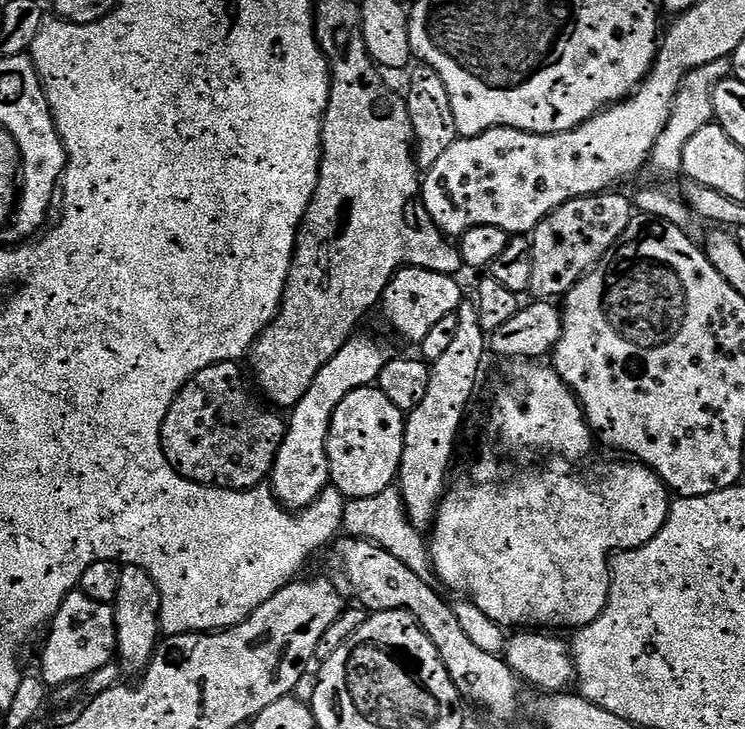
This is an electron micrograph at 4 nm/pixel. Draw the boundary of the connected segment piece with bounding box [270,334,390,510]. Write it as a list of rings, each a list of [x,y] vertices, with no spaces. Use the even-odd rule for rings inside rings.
[[[353,335],[352,339],[346,342],[346,346],[342,346],[342,350],[338,350],[338,354],[334,354],[334,358],[330,358],[330,362],[326,366],[322,366],[322,370],[318,370],[314,382],[310,382],[310,390],[306,390],[306,398],[302,398],[302,402],[298,402],[290,410],[290,415],[286,420],[282,446],[276,455],[270,477],[273,492],[271,495],[274,500],[274,495],[276,495],[276,500],[280,503],[277,505],[281,509],[311,509],[315,505],[312,503],[323,494],[324,487],[326,489],[329,487],[332,475],[328,461],[328,435],[330,434],[330,422],[334,418],[334,410],[338,410],[338,406],[342,406],[342,398],[346,398],[346,394],[354,394],[354,390],[375,385],[379,381],[380,371],[384,369],[386,362],[390,359],[390,352],[387,352],[374,337],[360,335]]]

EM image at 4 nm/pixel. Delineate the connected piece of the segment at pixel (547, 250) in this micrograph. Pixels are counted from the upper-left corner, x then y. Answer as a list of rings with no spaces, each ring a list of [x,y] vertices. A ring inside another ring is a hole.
[[[620,190],[600,192],[597,196],[583,196],[574,198],[558,210],[554,210],[546,218],[538,222],[538,226],[530,234],[532,245],[530,246],[530,286],[528,292],[536,300],[555,301],[557,298],[567,296],[568,292],[580,279],[597,267],[619,244],[626,226],[630,226],[634,215],[633,201],[624,197]]]

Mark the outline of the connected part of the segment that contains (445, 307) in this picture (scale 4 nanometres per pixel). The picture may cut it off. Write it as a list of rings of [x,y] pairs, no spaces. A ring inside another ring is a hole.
[[[405,266],[393,276],[386,286],[382,297],[384,316],[392,323],[392,328],[404,340],[412,340],[413,345],[420,345],[422,338],[430,334],[430,329],[442,322],[442,318],[453,315],[465,299],[460,289],[461,281],[454,276],[438,274],[425,268]]]

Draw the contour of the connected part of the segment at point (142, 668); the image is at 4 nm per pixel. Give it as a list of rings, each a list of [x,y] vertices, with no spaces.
[[[129,564],[121,567],[122,582],[118,582],[116,595],[116,655],[119,666],[124,674],[136,672],[143,674],[148,671],[148,664],[156,655],[158,641],[161,639],[160,630],[160,588],[154,586],[154,578],[146,574],[138,566]]]

